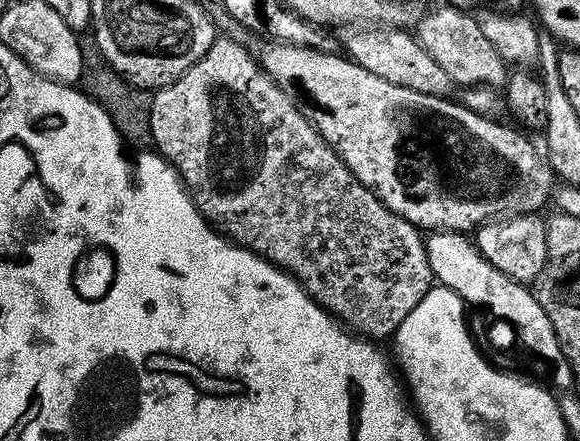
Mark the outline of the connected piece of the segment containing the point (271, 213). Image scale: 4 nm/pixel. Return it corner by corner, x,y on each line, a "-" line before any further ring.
215,38
208,53
204,53
204,57
200,57
200,61
191,65
175,83
169,83
168,86
157,88
153,92
150,104
152,105
150,139
152,143
155,143
153,146
156,148
157,154
178,170
178,176
182,178
186,192
190,194
190,200
196,205
198,212
209,221
215,231
225,235
231,243
237,243
239,247
247,247
249,251
254,251
269,263
274,263
289,275
293,275
306,288
306,292
325,311
330,312
339,323
371,340
389,340
393,336
394,330
404,321
404,317
408,317
408,313
412,313
412,309
416,309
416,305
420,305
420,301
424,301
435,278
428,265
423,232
412,226
404,217
392,213
392,209
384,206
351,173
348,165
344,165
340,156
326,144
322,134
310,124
303,108
291,99
287,91
280,89
280,85
276,85
274,78
266,74
262,64
244,44
237,43
234,39

